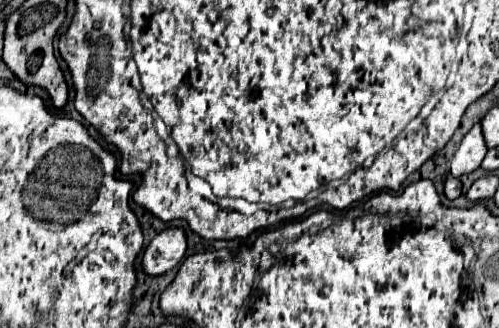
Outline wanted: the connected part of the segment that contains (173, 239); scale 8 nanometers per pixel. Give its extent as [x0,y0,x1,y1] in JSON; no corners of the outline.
[140,227,186,277]

